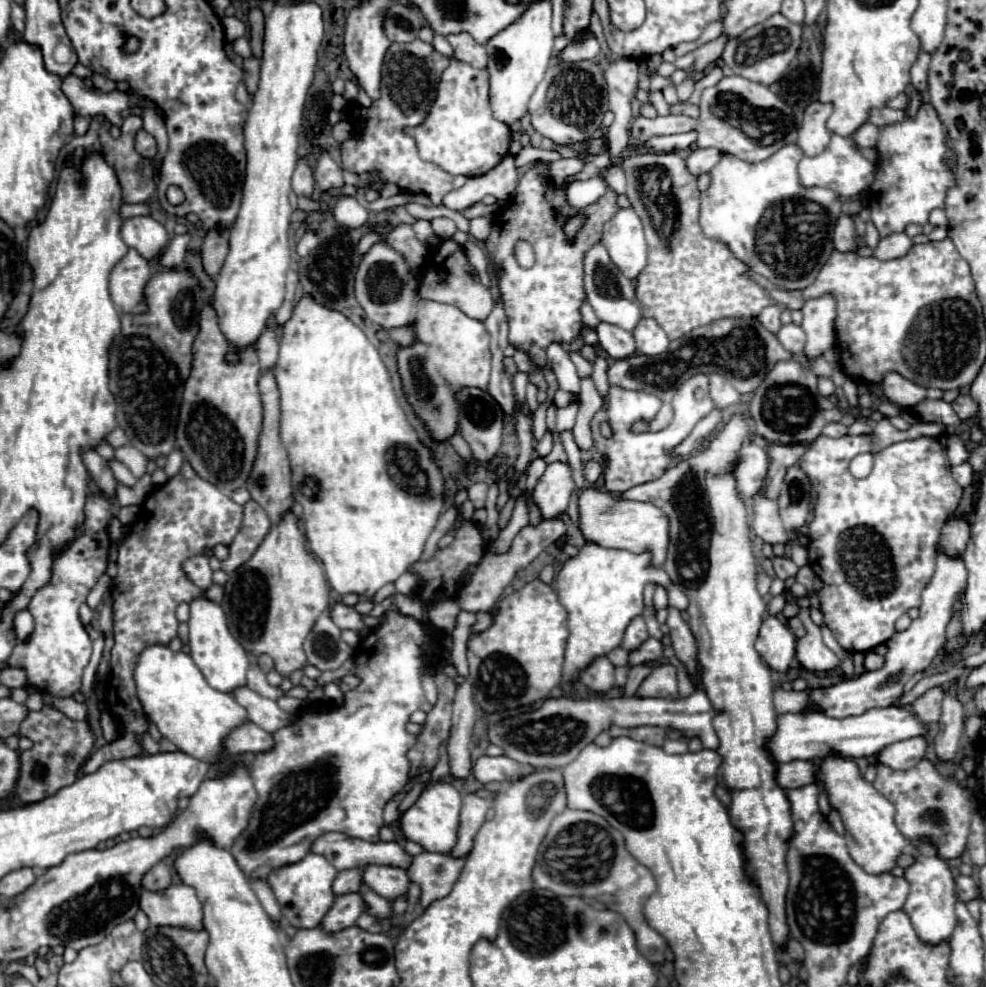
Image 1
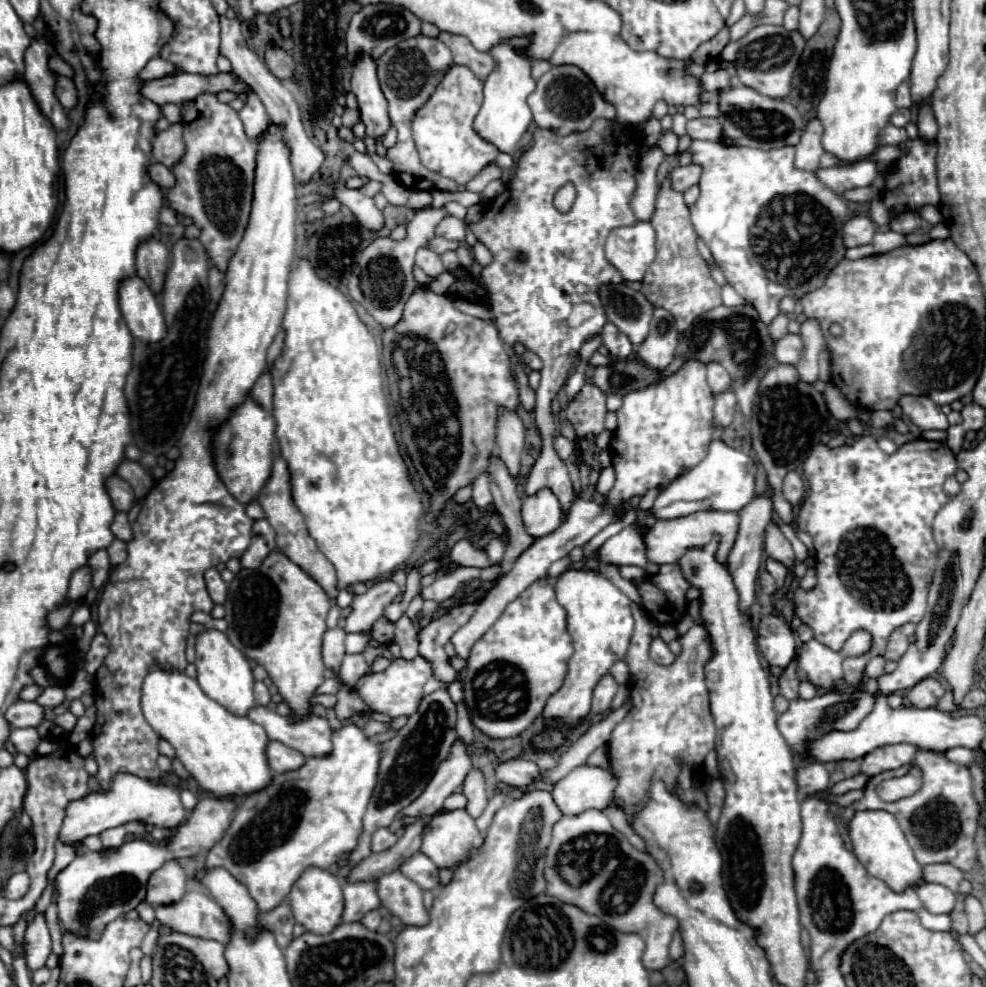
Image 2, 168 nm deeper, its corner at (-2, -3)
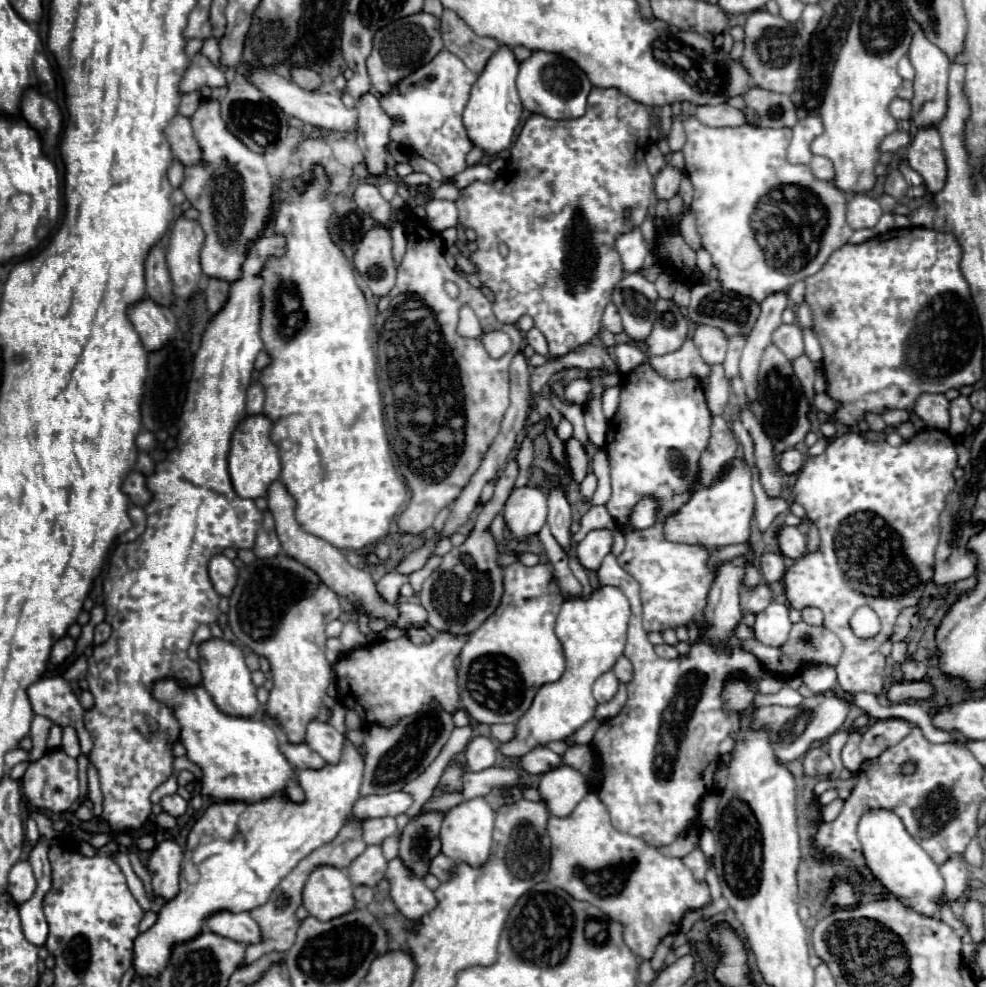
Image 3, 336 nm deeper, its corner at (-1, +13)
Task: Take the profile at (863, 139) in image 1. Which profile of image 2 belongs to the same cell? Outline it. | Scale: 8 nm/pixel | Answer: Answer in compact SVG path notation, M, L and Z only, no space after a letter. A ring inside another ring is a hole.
M892 124L884 126L882 132L880 132L880 144L898 146L898 144L902 144L906 138L908 138L906 130L904 130L904 128L896 128L896 126L892 126Z

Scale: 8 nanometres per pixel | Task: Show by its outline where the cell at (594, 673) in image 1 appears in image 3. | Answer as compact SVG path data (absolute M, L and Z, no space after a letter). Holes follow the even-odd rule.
M605 672L593 684L593 696L595 696L597 702L605 704L605 702L609 702L617 694L617 688L619 688L619 680L615 678L615 674L613 672Z

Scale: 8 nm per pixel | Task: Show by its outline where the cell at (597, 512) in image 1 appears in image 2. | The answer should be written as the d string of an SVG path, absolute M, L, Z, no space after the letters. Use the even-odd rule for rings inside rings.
M640 510L636 516L636 526L642 528L642 540L646 546L646 556L648 562L662 566L662 564L672 564L676 562L686 550L690 548L698 548L704 546L712 540L712 536L718 532L720 534L720 548L718 548L718 562L726 562L728 554L732 550L732 544L736 540L736 532L738 532L738 514L736 512L694 512L692 516L680 516L676 520L656 520L656 516L652 516L650 510Z

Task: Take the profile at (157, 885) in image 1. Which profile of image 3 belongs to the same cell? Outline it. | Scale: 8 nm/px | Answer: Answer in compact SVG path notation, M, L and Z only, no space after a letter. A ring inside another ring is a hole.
M165 840L155 846L147 870L151 874L153 892L165 900L171 900L179 892L179 870L181 870L183 850L179 844Z

